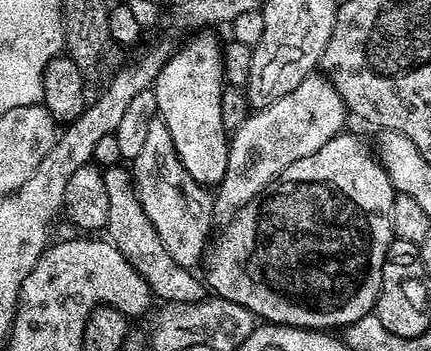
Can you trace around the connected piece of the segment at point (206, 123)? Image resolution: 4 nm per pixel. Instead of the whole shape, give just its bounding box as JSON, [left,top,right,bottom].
[153,32,230,188]

